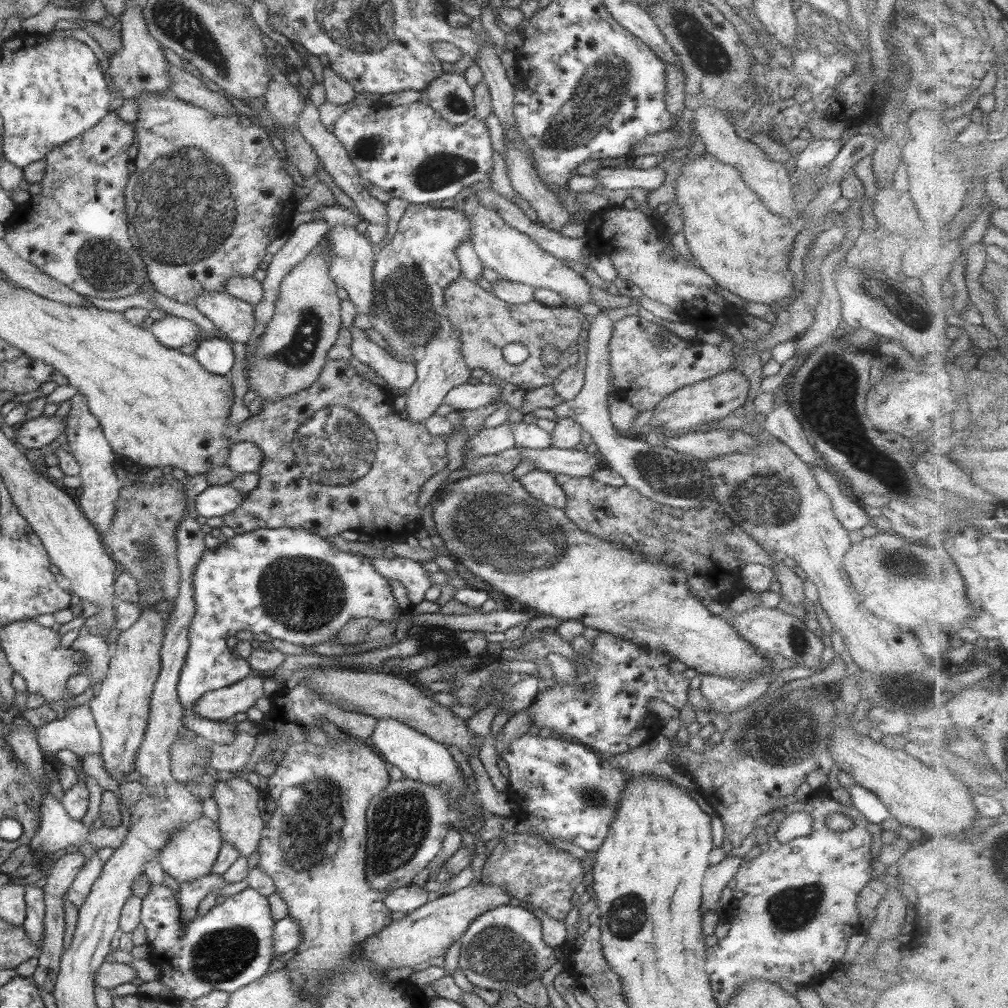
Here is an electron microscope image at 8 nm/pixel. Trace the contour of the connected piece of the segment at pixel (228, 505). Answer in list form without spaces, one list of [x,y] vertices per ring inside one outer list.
[[[209,484],[209,487],[197,496],[196,510],[200,516],[206,518],[226,517],[227,514],[235,512],[239,508],[241,502],[244,502],[245,496],[230,484]]]

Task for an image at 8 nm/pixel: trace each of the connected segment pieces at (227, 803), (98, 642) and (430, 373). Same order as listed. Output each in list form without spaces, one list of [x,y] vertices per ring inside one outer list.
[[[242,777],[230,778],[229,781],[216,783],[212,798],[217,802],[219,810],[218,826],[224,841],[229,842],[241,852],[241,856],[250,856],[260,844],[261,833],[265,825],[260,818],[258,801],[263,792],[254,788]]]
[[[80,634],[70,646],[76,652],[84,653],[83,665],[86,665],[84,674],[90,675],[91,685],[99,686],[104,680],[112,657],[113,648],[106,643],[100,634]]]
[[[445,321],[443,328],[426,344],[424,357],[421,360],[414,361],[417,377],[409,388],[409,393],[406,394],[405,411],[408,415],[408,422],[425,422],[444,403],[444,398],[450,390],[468,383],[473,370],[466,364],[460,346],[460,332],[448,321]]]

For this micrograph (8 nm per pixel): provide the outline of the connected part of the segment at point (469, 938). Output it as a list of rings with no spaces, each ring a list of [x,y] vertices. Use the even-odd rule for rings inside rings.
[[[505,904],[481,914],[470,923],[459,939],[461,942],[458,967],[473,986],[493,992],[513,990],[530,984],[557,962],[554,948],[542,939],[542,923],[525,906]]]

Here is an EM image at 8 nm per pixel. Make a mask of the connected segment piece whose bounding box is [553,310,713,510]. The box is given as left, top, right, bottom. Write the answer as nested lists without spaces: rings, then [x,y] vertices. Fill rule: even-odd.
[[[603,310],[590,319],[588,330],[587,367],[585,383],[576,398],[570,402],[562,402],[553,408],[558,418],[572,418],[593,440],[593,449],[600,451],[606,458],[608,466],[616,471],[626,485],[637,490],[642,496],[652,499],[658,504],[674,508],[699,508],[713,496],[713,480],[706,468],[704,460],[690,454],[676,452],[668,447],[652,447],[646,443],[643,435],[632,438],[618,433],[609,416],[609,355],[608,344],[613,332],[612,323]]]

